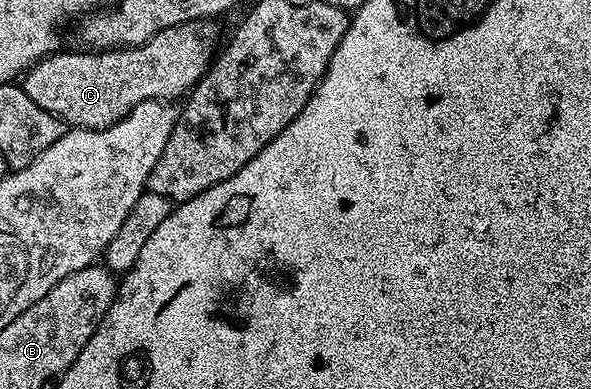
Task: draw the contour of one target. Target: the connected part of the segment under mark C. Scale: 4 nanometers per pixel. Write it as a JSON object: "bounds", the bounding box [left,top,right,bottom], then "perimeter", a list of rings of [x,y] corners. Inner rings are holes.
{"bounds":[20,20,218,130],"perimeter":[[[199,20],[169,26],[144,44],[117,50],[82,52],[86,54],[55,52],[26,71],[20,85],[44,112],[52,112],[67,127],[103,130],[126,118],[144,100],[178,100],[189,95],[210,69],[214,41],[218,38],[214,25],[213,21]]]}

